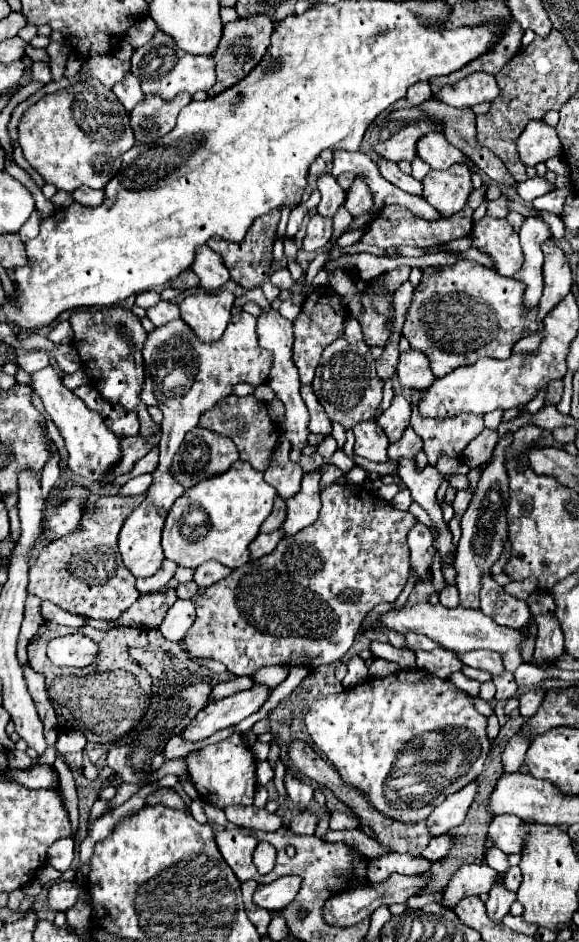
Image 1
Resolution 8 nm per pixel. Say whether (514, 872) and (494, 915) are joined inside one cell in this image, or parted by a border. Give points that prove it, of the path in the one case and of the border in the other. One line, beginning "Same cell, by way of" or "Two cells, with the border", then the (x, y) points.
Two cells, with the border (503, 876), (504, 886), (509, 891), (516, 892)

